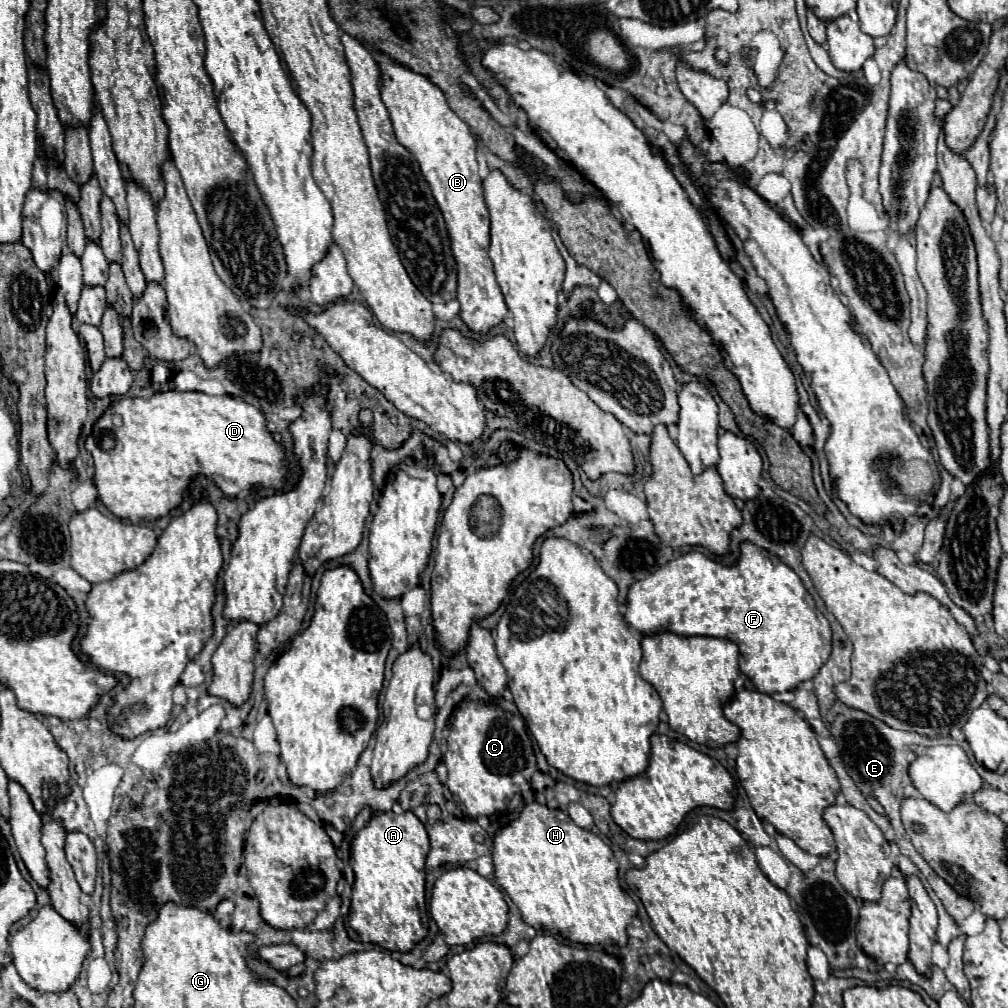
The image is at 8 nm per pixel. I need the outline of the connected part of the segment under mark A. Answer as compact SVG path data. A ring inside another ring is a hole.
M382 812L370 818L350 848L350 866L355 874L348 914L350 938L378 944L384 950L410 952L426 936L428 928L420 912L426 912L424 868L428 850L426 828L412 812Z

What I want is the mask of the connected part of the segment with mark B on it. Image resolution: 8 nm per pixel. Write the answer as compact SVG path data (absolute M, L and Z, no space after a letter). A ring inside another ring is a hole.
M374 52L378 68L380 68L380 92L382 92L382 102L386 104L392 124L394 124L394 134L396 140L416 156L420 170L426 178L426 182L432 188L432 194L440 206L440 212L444 216L450 240L452 240L452 252L456 258L456 266L458 266L458 300L460 300L460 316L462 320L476 332L486 334L492 326L496 326L498 322L502 322L508 314L508 308L504 304L504 296L500 292L500 286L496 284L496 276L494 276L494 268L492 268L492 260L488 256L488 248L490 248L490 214L488 208L484 204L484 196L482 196L482 180L478 176L478 162L476 162L476 140L474 134L470 130L470 126L460 120L460 116L456 116L456 112L452 112L452 108L448 106L448 100L444 96L444 92L440 88L436 88L436 84L432 84L432 80L428 80L428 76L412 72L410 68L404 68L402 64L392 64L392 60L388 60L388 56L380 56L380 52Z

